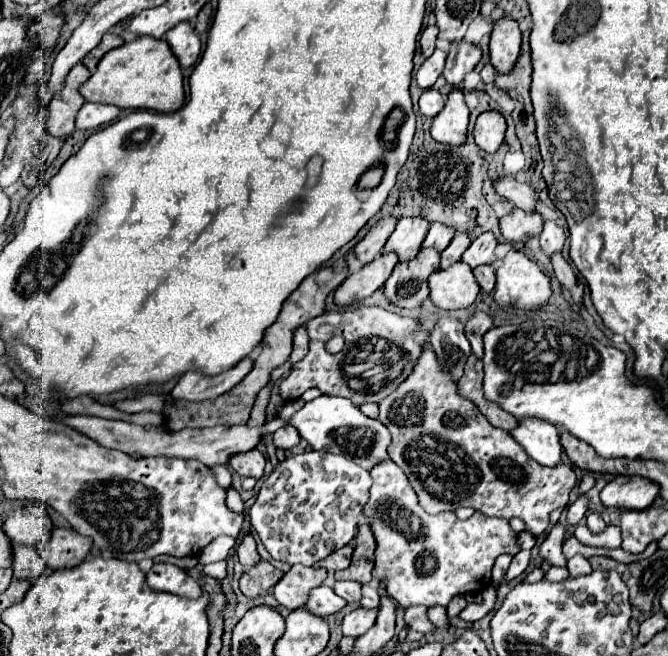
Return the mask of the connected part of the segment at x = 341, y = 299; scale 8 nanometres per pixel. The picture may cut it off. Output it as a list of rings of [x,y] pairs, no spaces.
[[[380,254],[372,264],[366,264],[356,274],[350,274],[334,292],[336,306],[350,306],[358,300],[372,296],[378,288],[384,286],[386,278],[392,274],[396,264],[396,254]]]

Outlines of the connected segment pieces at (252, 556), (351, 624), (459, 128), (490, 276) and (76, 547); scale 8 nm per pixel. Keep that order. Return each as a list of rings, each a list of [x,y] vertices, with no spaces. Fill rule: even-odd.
[[[250,534],[244,536],[236,554],[238,554],[238,560],[244,568],[252,568],[256,562],[260,562],[260,556],[258,556],[258,550],[256,550],[256,540]]]
[[[356,608],[354,612],[350,612],[342,622],[344,636],[358,638],[358,636],[366,634],[366,630],[370,630],[374,626],[376,614],[378,614],[376,610],[364,610],[364,608]]]
[[[452,90],[444,110],[434,118],[430,134],[436,142],[448,146],[460,146],[466,142],[468,134],[468,116],[470,110],[464,102],[462,90]]]
[[[480,266],[480,268],[476,268],[476,270],[472,270],[474,272],[474,276],[476,276],[476,282],[480,284],[480,288],[484,290],[484,292],[492,292],[494,290],[494,268],[492,266]]]
[[[54,528],[52,538],[48,542],[42,542],[38,546],[38,552],[50,570],[66,570],[82,564],[90,546],[92,540],[84,538],[76,530]]]

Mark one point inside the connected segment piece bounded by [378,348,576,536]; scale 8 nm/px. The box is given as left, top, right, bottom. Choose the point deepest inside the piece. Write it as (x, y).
(453, 456)

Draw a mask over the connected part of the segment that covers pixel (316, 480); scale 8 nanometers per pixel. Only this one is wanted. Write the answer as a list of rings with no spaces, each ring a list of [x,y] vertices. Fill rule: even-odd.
[[[328,450],[302,452],[282,460],[260,486],[258,498],[248,512],[250,524],[274,560],[282,560],[292,566],[294,564],[314,566],[318,560],[326,558],[330,552],[342,548],[354,538],[356,518],[360,516],[368,500],[370,484],[372,484],[370,474],[340,454],[332,454]]]

